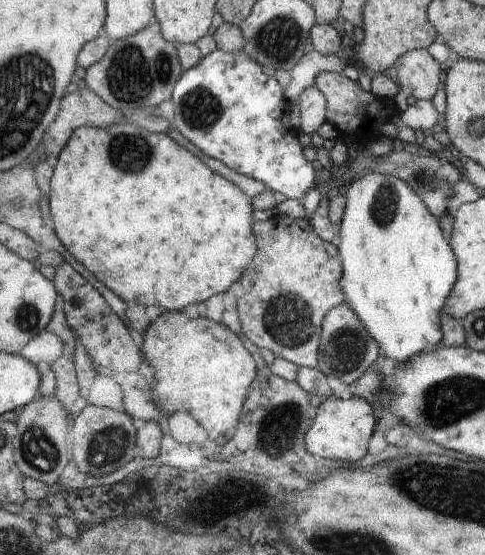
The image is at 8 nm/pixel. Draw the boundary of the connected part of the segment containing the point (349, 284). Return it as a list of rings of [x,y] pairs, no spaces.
[[[368,173],[351,183],[344,196],[346,199],[344,212],[339,226],[336,228],[336,242],[338,253],[337,258],[341,266],[341,277],[338,281],[338,288],[344,295],[345,305],[354,313],[362,328],[372,337],[377,347],[382,351],[382,356],[394,362],[396,366],[402,366],[410,359],[424,354],[432,349],[436,350],[441,345],[440,317],[442,307],[446,304],[447,296],[456,280],[456,261],[451,246],[446,236],[440,230],[437,220],[426,210],[422,201],[415,195],[412,189],[408,188],[402,181],[393,176]]]

